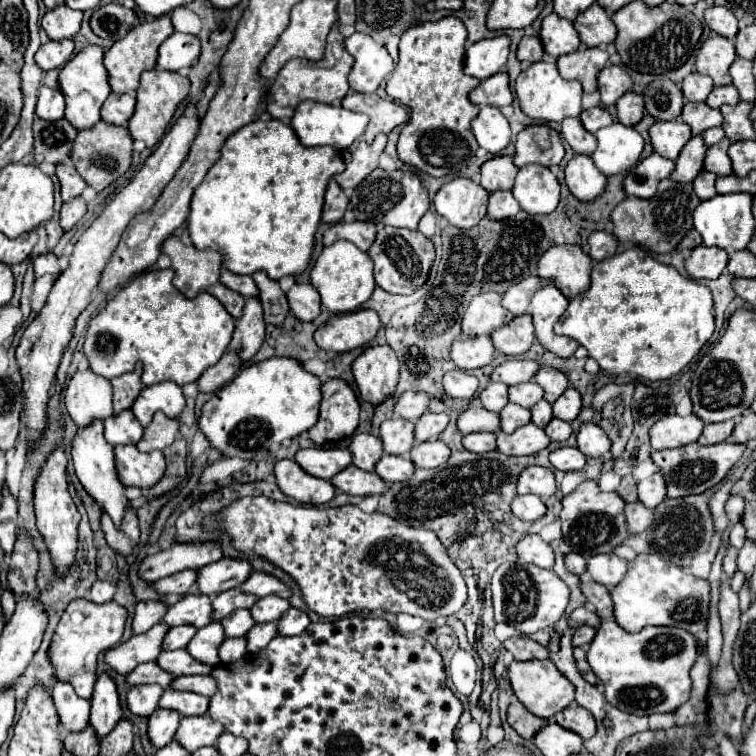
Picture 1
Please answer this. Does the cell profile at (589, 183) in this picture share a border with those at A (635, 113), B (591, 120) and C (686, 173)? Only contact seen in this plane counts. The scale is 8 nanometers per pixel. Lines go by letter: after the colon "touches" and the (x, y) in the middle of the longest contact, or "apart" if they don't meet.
A: apart
B: apart
C: apart

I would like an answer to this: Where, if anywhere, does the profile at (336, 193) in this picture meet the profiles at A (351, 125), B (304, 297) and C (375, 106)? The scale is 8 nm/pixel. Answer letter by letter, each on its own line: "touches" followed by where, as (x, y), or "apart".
A: apart
B: apart
C: apart

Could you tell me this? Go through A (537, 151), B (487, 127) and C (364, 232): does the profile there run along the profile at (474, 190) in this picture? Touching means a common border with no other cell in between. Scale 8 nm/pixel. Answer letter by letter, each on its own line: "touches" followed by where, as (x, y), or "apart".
A: apart
B: apart
C: apart

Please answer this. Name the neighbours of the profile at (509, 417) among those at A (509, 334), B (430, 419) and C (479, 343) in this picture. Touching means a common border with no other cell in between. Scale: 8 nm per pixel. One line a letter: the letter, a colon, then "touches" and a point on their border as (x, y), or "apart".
A: apart
B: apart
C: apart

